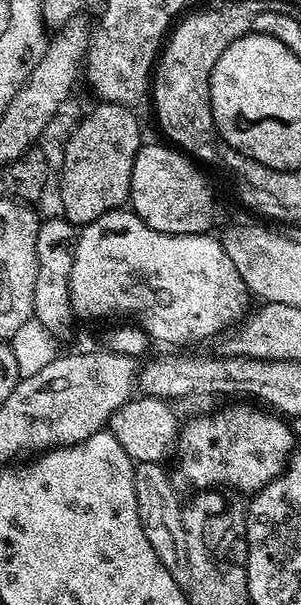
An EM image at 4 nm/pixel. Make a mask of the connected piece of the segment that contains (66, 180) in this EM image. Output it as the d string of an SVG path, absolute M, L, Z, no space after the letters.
M111 101L95 104L95 109L75 127L62 149L62 174L58 177L61 216L76 227L90 225L100 215L121 209L129 202L132 167L144 144L135 110Z

